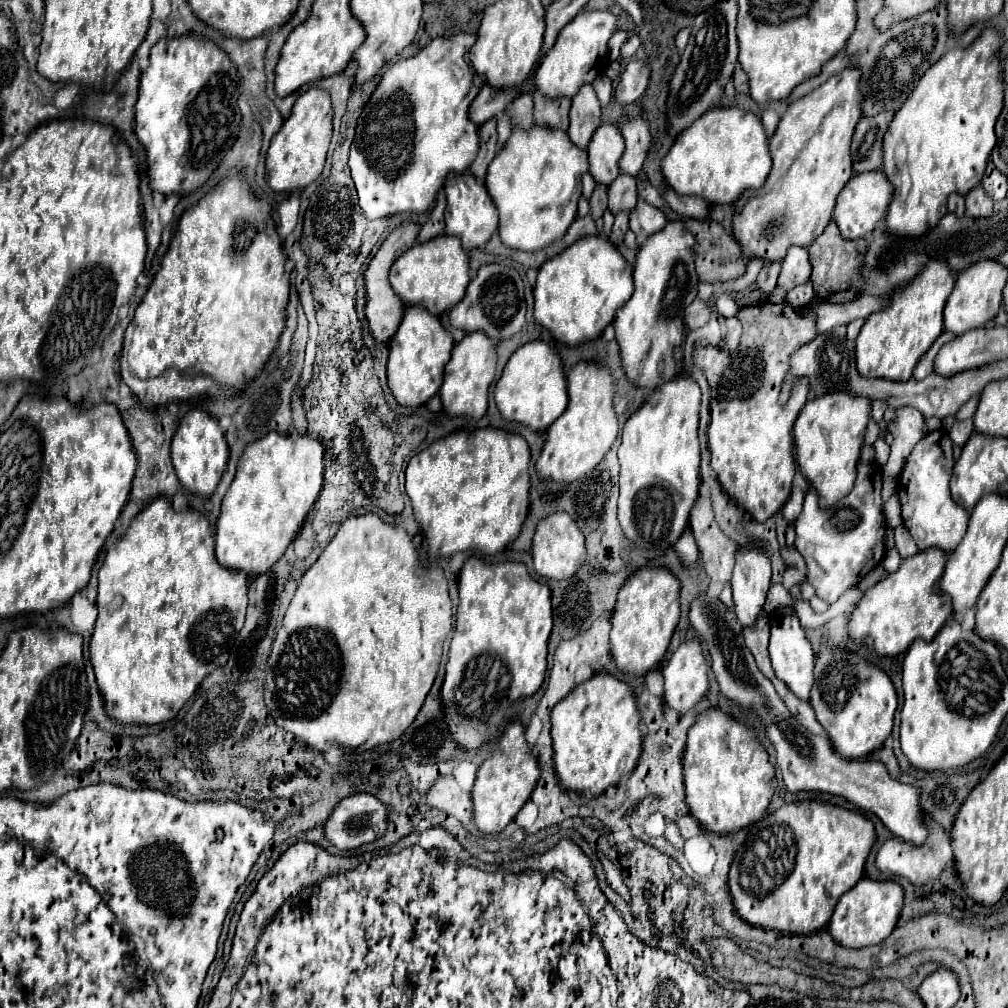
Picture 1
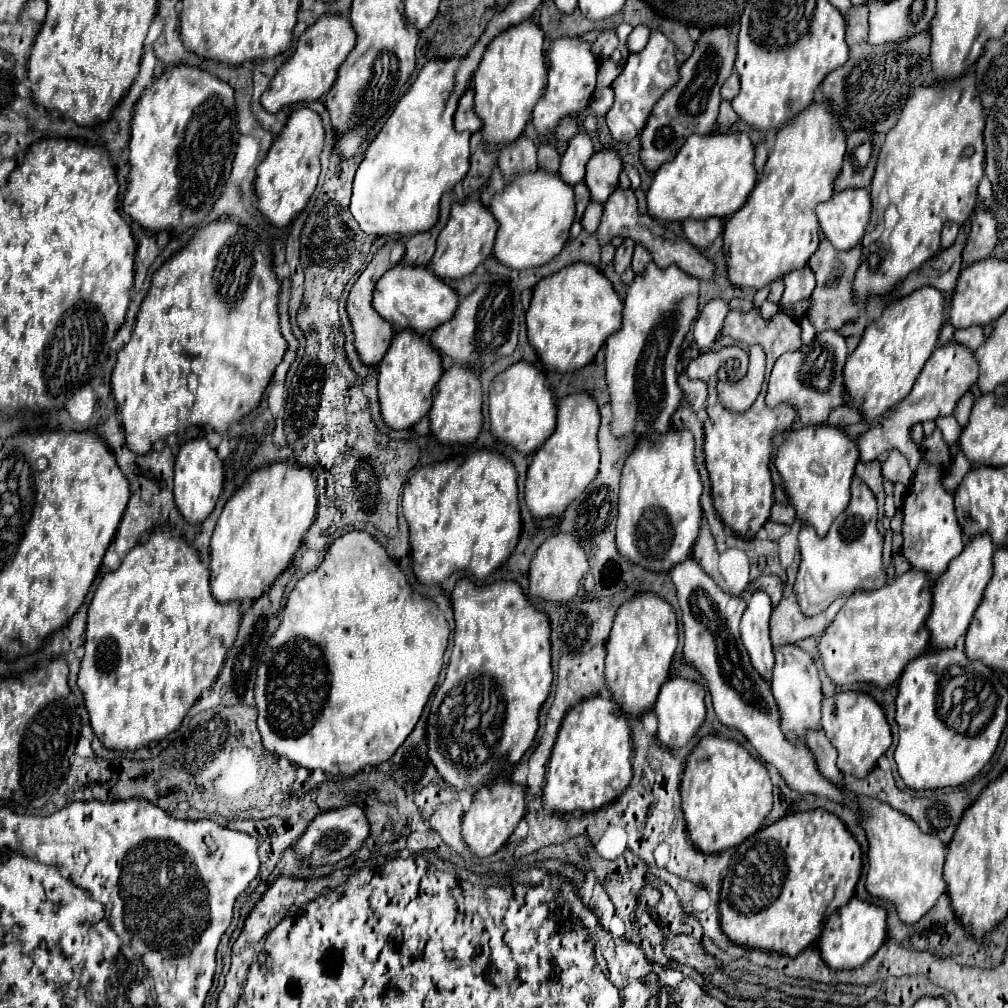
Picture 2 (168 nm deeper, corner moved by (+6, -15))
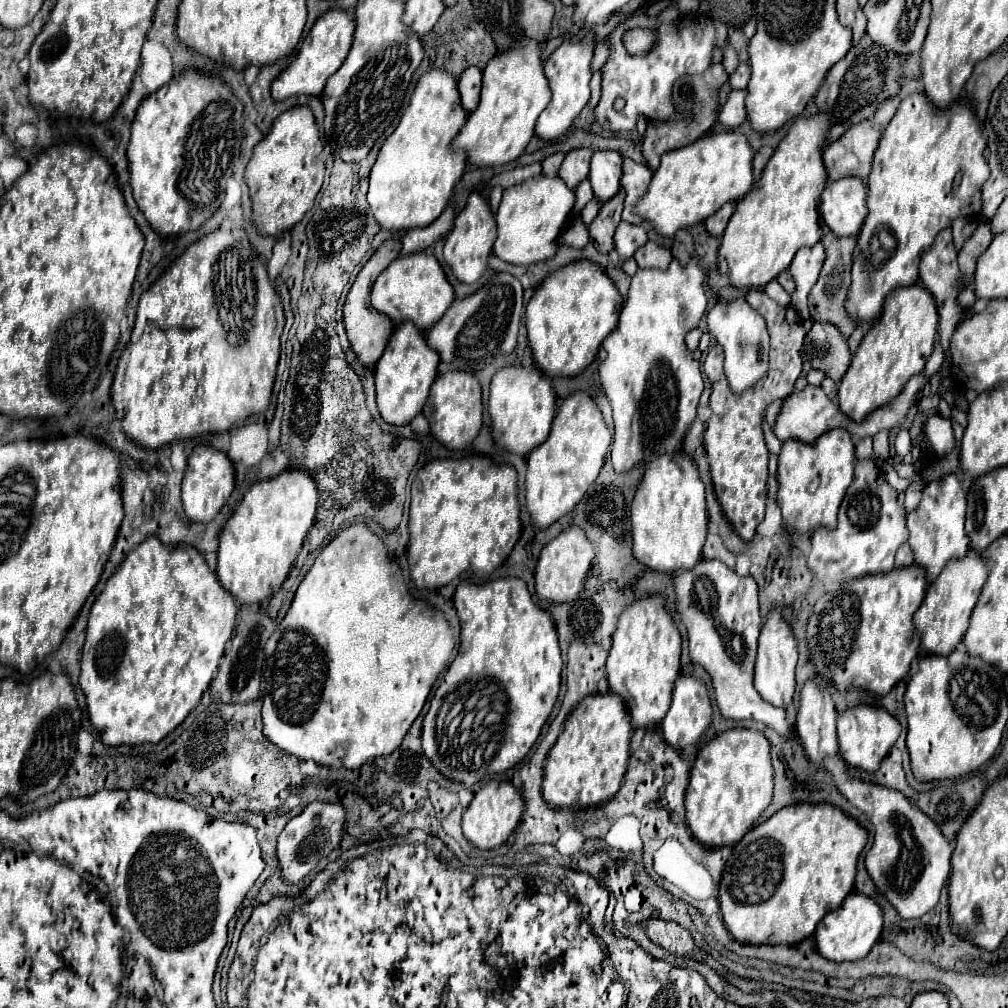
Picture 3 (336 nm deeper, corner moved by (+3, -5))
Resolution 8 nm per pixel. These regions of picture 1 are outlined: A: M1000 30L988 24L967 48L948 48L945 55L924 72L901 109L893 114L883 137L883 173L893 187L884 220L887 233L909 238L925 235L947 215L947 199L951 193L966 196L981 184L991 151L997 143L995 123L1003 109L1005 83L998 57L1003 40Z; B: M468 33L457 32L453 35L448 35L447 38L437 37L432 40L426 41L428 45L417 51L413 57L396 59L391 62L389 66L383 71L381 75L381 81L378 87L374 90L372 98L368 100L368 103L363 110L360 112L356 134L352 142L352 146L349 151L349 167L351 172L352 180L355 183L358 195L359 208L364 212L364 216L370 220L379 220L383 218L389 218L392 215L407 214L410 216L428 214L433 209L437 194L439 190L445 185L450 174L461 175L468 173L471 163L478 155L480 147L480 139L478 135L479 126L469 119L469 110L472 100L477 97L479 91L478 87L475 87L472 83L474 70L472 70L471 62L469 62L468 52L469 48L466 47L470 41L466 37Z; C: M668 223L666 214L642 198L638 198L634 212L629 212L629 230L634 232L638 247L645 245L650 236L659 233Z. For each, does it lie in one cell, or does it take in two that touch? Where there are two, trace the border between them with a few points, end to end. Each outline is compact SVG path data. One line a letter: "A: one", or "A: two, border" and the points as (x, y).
A: one
B: one
C: one

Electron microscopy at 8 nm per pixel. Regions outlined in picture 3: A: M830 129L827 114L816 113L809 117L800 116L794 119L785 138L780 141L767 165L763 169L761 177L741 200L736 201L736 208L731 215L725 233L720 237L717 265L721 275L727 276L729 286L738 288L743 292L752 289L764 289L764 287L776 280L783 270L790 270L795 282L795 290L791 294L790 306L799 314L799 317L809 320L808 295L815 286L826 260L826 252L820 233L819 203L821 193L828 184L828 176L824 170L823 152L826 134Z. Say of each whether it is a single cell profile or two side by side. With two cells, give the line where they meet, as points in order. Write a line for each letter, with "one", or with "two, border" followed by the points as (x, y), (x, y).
A: two, border (819, 241), (812, 245), (801, 247), (794, 254), (788, 266), (789, 268)

